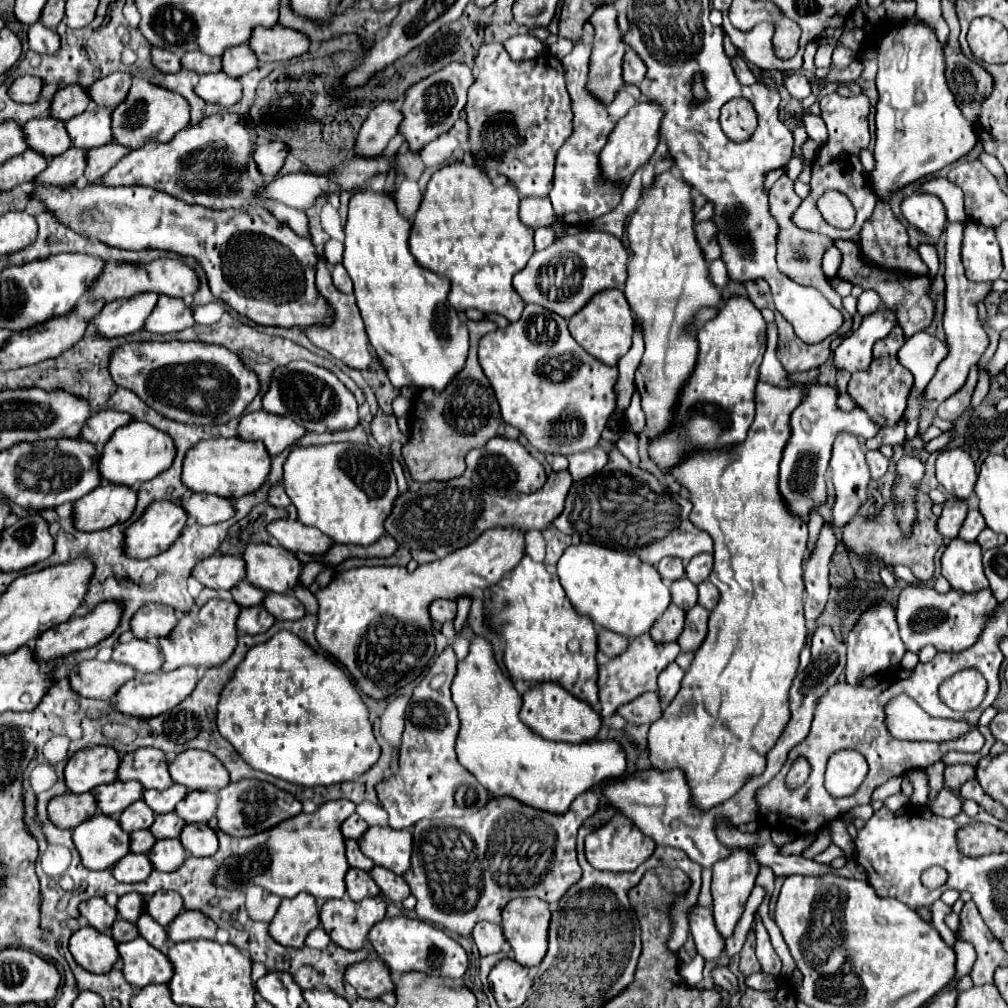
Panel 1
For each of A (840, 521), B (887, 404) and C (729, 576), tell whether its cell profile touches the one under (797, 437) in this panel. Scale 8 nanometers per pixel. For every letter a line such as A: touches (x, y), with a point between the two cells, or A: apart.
A: touches (849, 433)
B: touches (868, 415)
C: touches (780, 461)

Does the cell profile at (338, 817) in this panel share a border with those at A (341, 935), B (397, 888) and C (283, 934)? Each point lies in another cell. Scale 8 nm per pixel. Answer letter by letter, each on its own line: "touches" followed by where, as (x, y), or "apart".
A: touches (335, 898)
B: apart
C: touches (299, 894)

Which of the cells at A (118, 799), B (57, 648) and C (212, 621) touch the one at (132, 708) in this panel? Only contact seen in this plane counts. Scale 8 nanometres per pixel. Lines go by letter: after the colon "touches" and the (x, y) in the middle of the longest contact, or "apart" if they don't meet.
A: apart
B: apart
C: touches (181, 666)

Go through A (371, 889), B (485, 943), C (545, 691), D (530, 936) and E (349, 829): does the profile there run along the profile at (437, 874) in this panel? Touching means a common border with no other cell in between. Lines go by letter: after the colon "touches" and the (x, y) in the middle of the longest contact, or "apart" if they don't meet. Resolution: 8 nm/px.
A: apart
B: touches (485, 920)
C: apart
D: touches (523, 897)
E: apart

